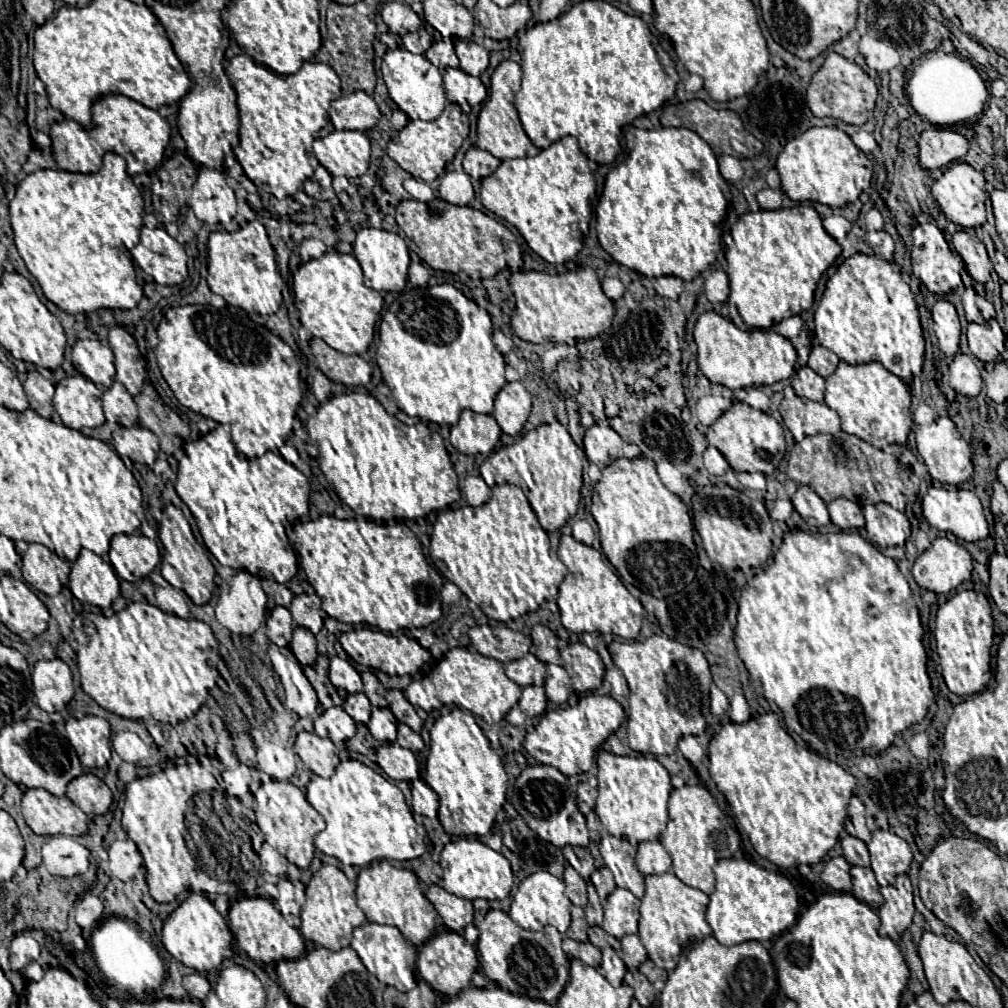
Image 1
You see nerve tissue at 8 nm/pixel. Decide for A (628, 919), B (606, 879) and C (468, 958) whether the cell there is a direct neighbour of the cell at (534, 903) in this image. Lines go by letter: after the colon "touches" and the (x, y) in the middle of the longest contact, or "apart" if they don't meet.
A: apart
B: apart
C: apart

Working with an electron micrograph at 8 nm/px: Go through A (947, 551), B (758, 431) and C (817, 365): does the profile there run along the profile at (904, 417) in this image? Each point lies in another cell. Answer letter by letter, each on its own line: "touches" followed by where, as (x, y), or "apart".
A: apart
B: apart
C: touches (834, 371)

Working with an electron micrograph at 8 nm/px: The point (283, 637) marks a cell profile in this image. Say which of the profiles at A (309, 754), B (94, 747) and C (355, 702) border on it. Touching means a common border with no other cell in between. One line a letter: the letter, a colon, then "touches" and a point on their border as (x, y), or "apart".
A: apart
B: apart
C: apart

